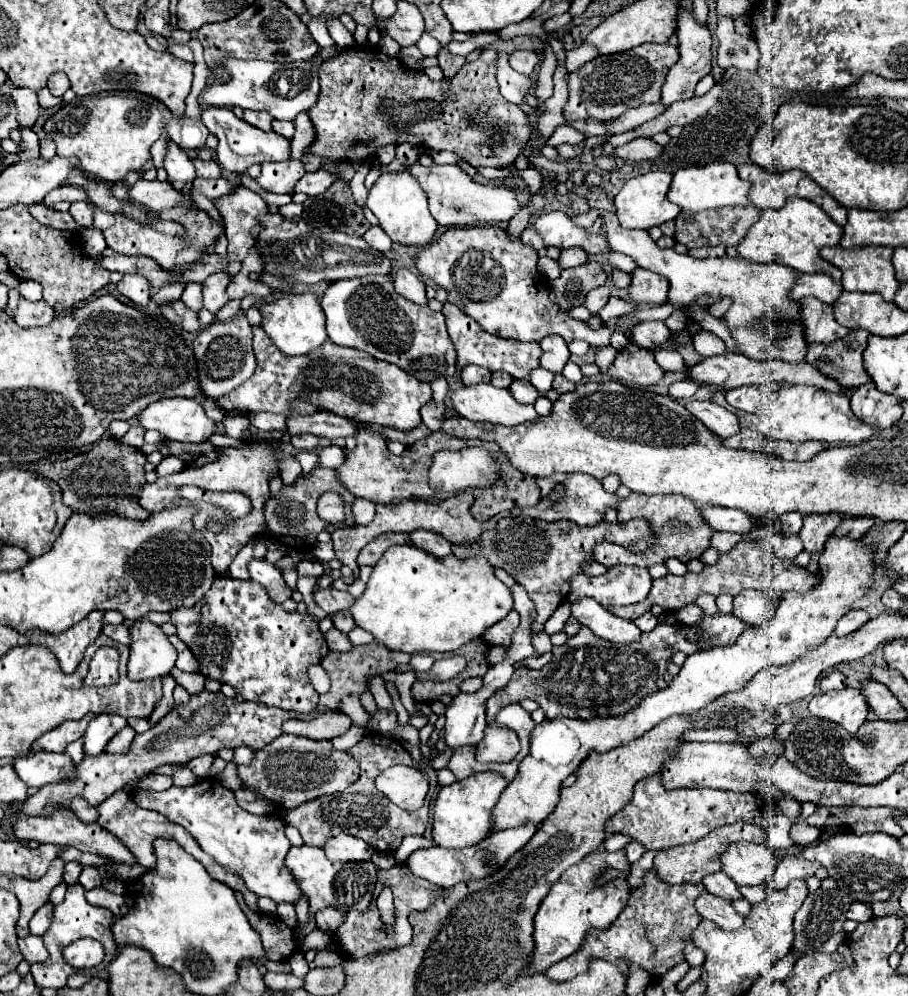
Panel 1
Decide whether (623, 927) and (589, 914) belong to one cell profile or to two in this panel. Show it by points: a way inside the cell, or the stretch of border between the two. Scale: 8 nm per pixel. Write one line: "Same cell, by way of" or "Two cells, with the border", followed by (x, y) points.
Two cells, with the border (578, 952), (594, 932), (606, 932), (607, 929), (612, 927), (615, 919), (619, 917), (627, 906), (630, 892)

